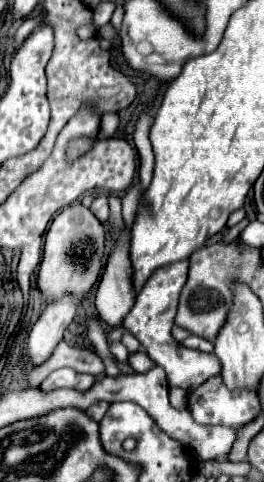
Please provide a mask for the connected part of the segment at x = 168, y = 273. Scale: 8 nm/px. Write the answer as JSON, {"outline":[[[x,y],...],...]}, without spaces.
{"outline":[[[176,262],[172,266],[162,266],[160,270],[156,270],[156,274],[152,274],[152,278],[148,278],[148,284],[144,286],[144,290],[138,292],[136,304],[128,312],[128,318],[124,318],[122,326],[126,330],[130,330],[140,340],[140,344],[144,346],[148,356],[158,366],[162,366],[166,370],[170,386],[194,390],[200,384],[204,384],[208,378],[220,374],[220,362],[214,358],[214,354],[206,354],[206,352],[200,352],[200,350],[180,346],[172,338],[170,330],[174,326],[178,296],[180,296],[184,282],[186,282],[188,266],[190,266],[190,262]]]}

